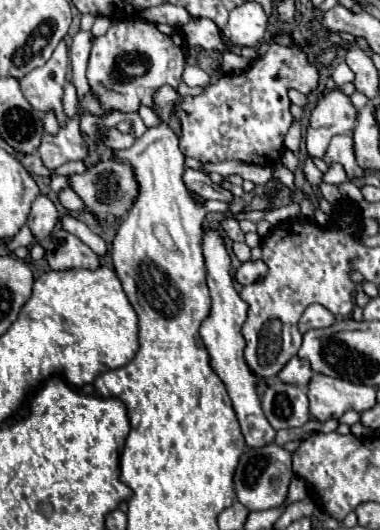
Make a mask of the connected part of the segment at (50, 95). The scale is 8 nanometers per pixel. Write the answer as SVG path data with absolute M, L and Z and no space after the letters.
M61 41L53 51L51 59L33 71L29 71L21 81L21 91L25 99L43 113L55 113L59 125L67 125L67 115L63 111L63 87L67 83L69 55L67 45Z

